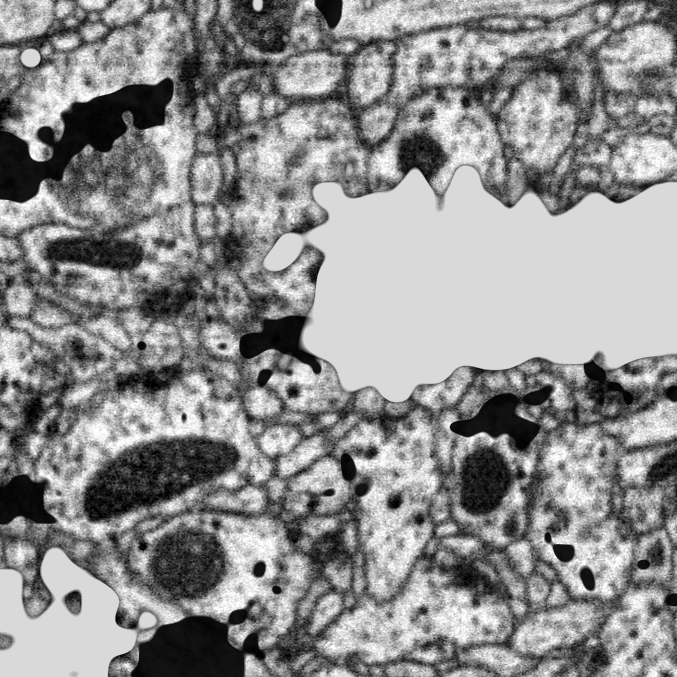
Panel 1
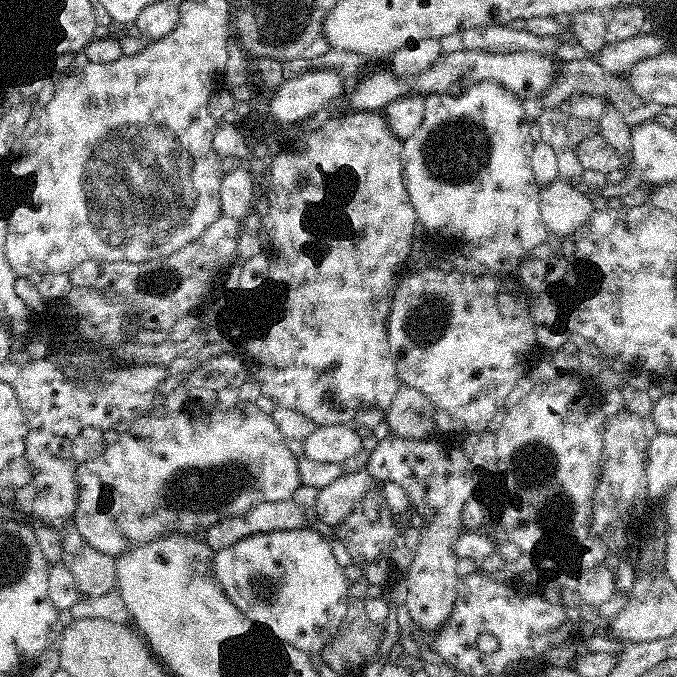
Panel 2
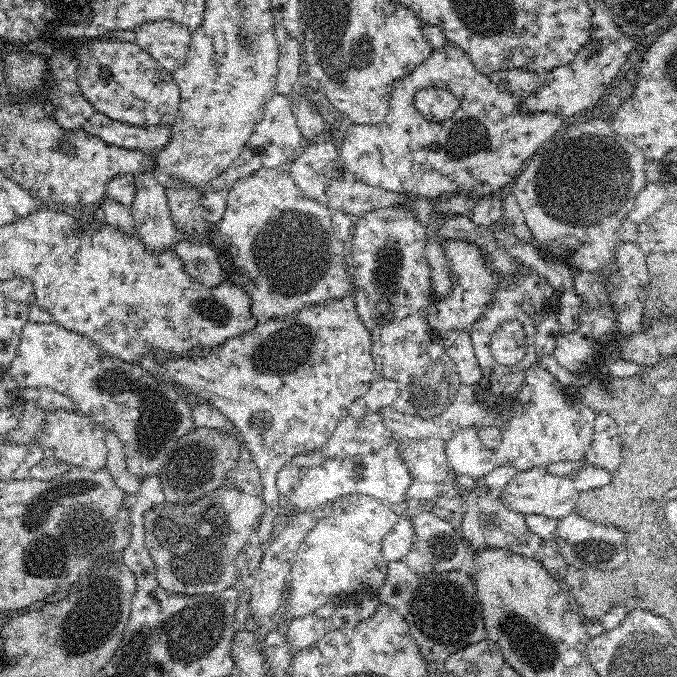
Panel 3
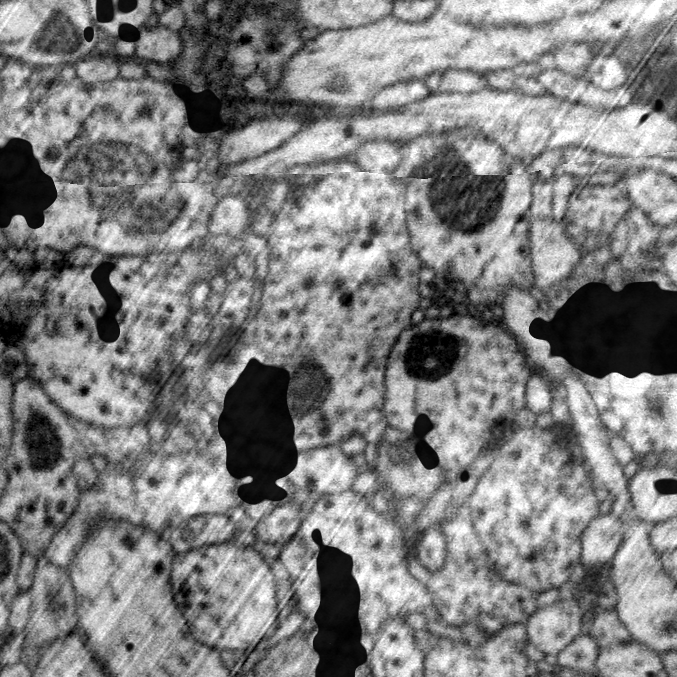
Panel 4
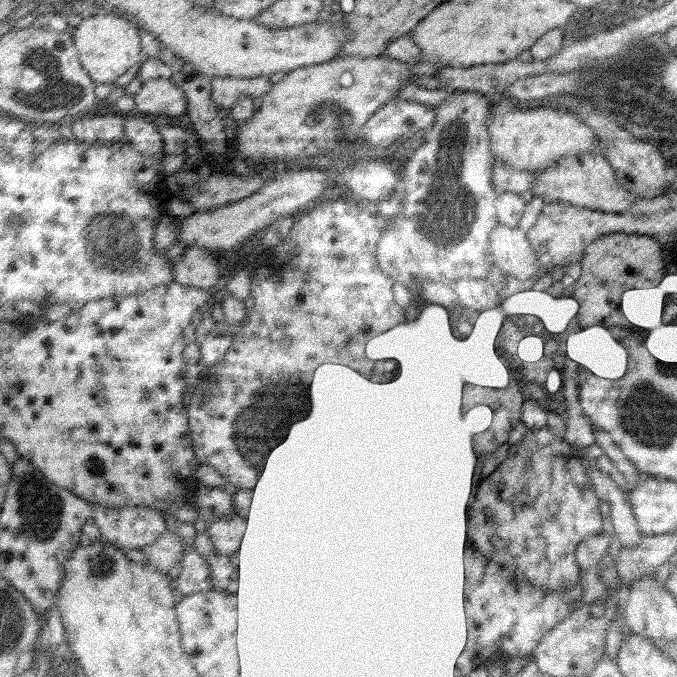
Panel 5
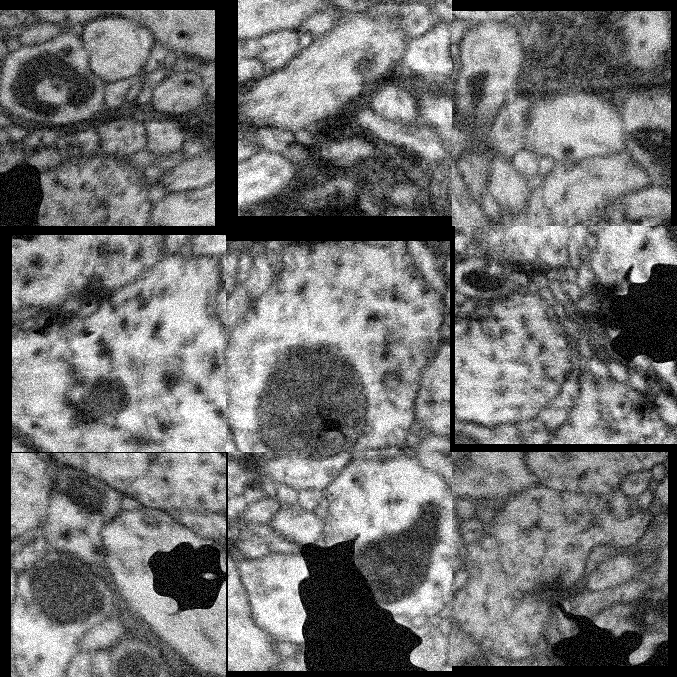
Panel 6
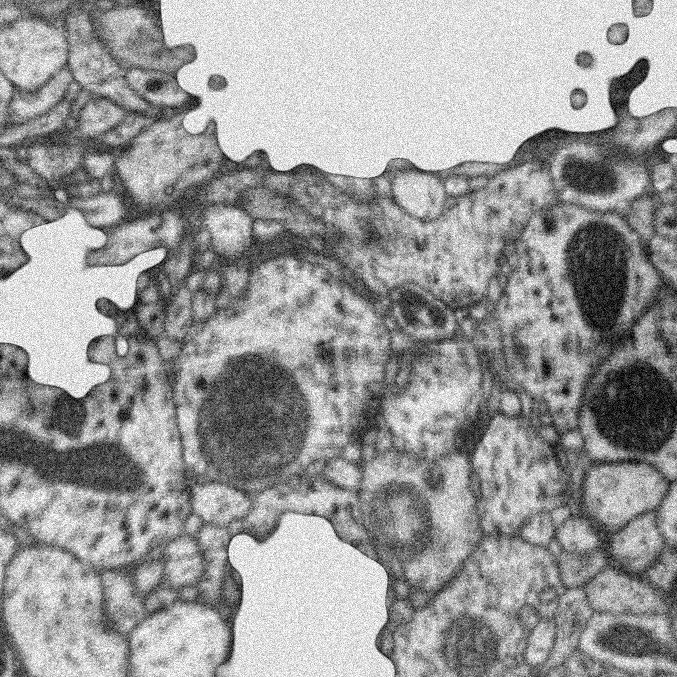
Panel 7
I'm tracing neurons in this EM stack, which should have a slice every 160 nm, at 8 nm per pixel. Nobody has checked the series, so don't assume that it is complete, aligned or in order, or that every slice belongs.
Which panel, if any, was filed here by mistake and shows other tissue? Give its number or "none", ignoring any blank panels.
3

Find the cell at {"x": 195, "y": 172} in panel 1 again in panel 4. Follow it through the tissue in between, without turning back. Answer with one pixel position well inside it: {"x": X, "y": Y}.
{"x": 231, "y": 216}

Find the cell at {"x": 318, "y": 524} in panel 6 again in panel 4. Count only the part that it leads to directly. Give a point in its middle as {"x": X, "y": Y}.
{"x": 282, "y": 526}

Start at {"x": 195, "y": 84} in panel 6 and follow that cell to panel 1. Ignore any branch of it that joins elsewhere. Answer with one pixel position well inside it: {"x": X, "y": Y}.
{"x": 135, "y": 1}

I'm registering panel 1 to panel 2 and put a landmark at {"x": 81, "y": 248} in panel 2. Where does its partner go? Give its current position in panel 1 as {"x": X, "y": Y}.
{"x": 47, "y": 221}

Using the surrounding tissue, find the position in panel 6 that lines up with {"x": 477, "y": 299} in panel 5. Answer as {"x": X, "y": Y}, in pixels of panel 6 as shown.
{"x": 510, "y": 232}

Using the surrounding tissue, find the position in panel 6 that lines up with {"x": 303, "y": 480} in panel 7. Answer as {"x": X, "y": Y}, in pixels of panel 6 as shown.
{"x": 368, "y": 456}

